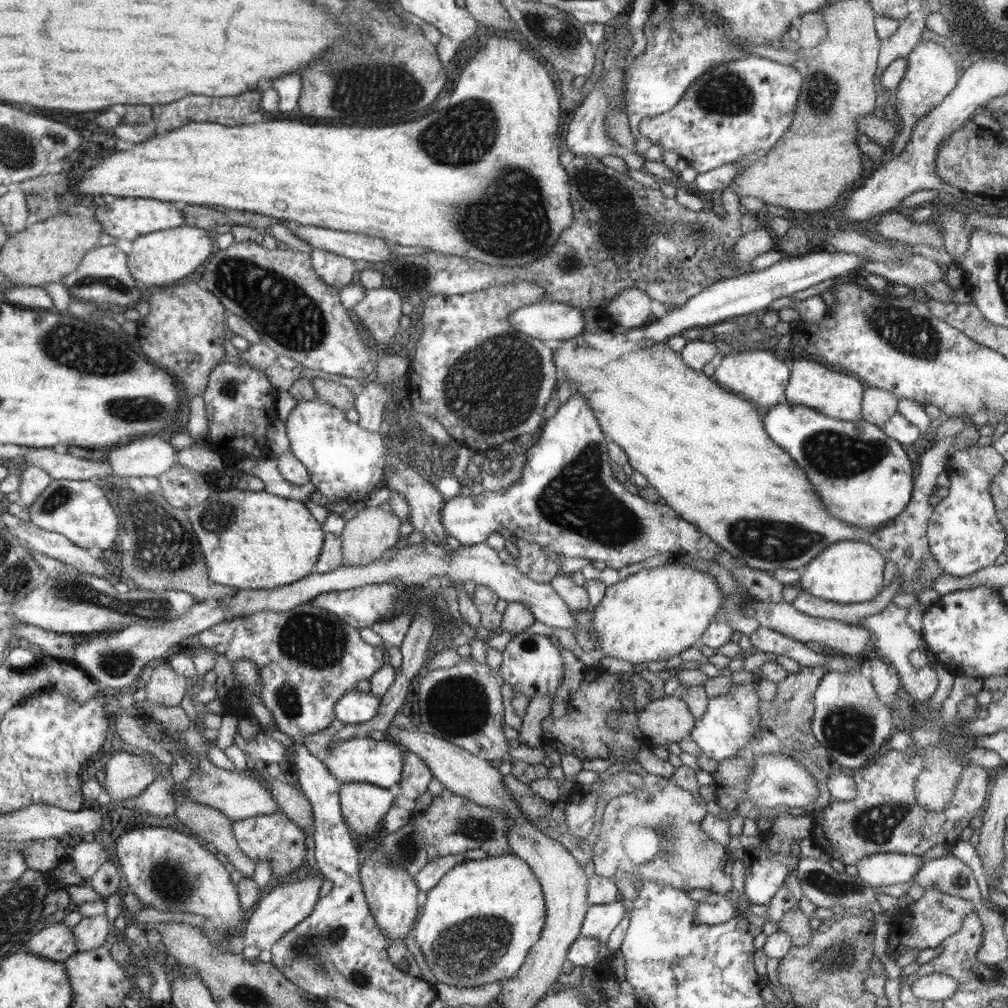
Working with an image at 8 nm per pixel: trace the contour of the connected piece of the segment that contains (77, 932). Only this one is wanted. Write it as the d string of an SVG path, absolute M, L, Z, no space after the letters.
M105 914L94 917L84 917L71 928L78 951L92 950L102 946L108 936L110 922Z

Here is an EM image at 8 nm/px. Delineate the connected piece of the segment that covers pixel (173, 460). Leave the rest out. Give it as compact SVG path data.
M146 435L112 447L103 459L109 462L112 476L159 477L178 463L177 451L158 435Z

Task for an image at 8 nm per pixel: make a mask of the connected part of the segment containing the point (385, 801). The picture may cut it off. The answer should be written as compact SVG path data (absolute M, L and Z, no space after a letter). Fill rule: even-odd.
M344 782L339 801L346 824L364 841L381 832L383 818L394 804L395 797L392 790L378 785Z

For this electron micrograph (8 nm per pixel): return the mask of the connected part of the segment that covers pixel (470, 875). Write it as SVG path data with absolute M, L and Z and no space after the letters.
M514 853L466 861L454 866L427 892L427 902L414 927L413 938L438 983L474 988L513 979L545 928L544 916L548 916L548 908L544 908L544 897L541 881L532 866Z

